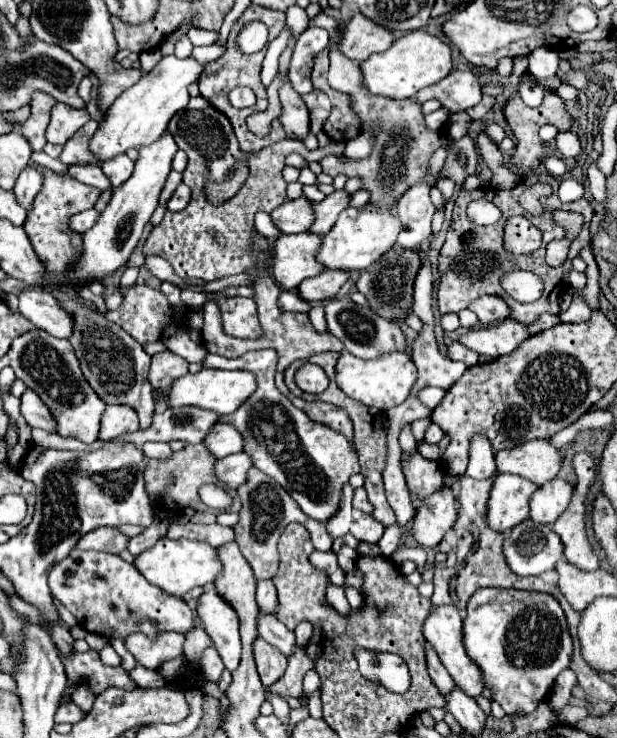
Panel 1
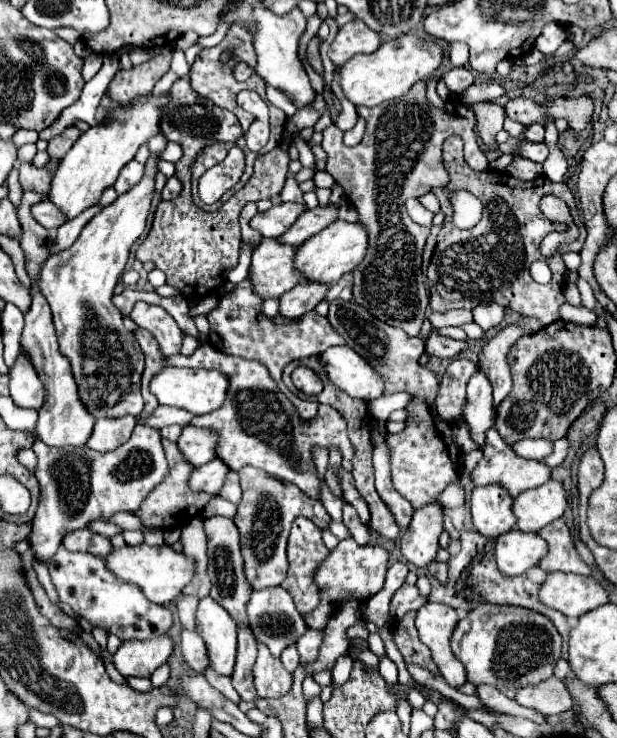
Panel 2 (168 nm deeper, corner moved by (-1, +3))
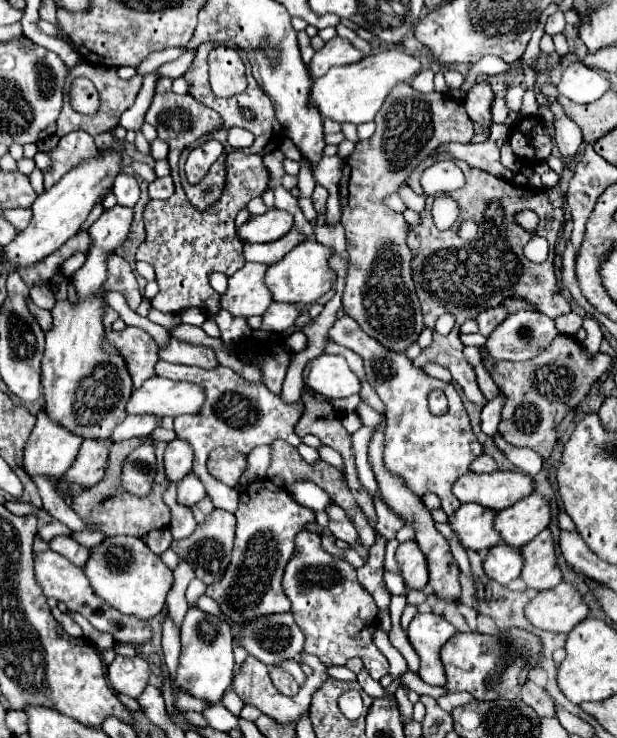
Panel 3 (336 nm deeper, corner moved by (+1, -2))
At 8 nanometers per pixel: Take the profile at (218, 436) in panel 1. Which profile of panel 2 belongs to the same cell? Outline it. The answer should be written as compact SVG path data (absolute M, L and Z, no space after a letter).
M188 425L178 439L178 447L194 467L200 467L218 455L218 435L208 429L198 429L196 425Z

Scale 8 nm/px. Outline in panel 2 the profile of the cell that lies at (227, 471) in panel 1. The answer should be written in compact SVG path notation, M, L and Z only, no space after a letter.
M212 459L210 463L202 465L202 467L196 467L192 471L192 477L190 477L190 487L194 491L206 491L206 493L212 493L212 495L218 495L218 491L222 489L224 481L226 481L226 475L228 475L230 467L222 461L222 459Z

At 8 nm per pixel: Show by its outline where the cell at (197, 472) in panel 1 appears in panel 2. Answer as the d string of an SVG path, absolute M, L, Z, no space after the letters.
M162 439L162 445L164 445L164 453L166 453L166 459L168 459L168 465L170 465L170 475L160 483L156 485L156 489L144 499L140 511L136 513L144 525L150 525L150 527L160 527L160 529L170 529L170 527L182 527L186 525L192 517L200 515L200 511L204 509L204 505L214 499L214 495L208 495L208 493L194 493L190 489L190 473L194 471L194 467L186 461L186 457L182 457L182 451L178 449L176 443L168 441L168 439Z

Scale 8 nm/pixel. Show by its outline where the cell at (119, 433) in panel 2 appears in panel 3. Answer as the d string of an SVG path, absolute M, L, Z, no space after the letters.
M84 440L74 464L62 476L66 484L78 484L82 490L90 490L104 478L104 466L108 462L110 440Z

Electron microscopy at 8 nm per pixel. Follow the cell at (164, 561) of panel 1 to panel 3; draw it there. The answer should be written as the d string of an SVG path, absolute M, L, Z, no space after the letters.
M112 536L90 548L84 574L98 598L104 598L108 606L120 610L122 614L136 616L140 620L150 620L162 612L166 594L174 582L172 570L166 568L160 556L152 554L138 536Z

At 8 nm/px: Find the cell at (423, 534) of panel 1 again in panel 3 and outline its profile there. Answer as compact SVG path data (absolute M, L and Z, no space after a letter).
M408 540L398 546L396 562L400 568L400 576L408 590L424 590L428 584L428 568L422 550L414 540Z

